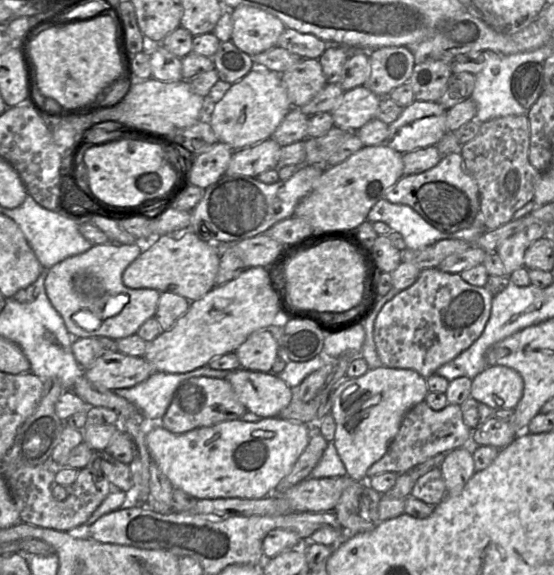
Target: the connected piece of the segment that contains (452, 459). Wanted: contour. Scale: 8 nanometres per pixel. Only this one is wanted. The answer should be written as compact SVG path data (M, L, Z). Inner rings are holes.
M470 445L448 452L440 467L448 495L458 495L476 472Z

